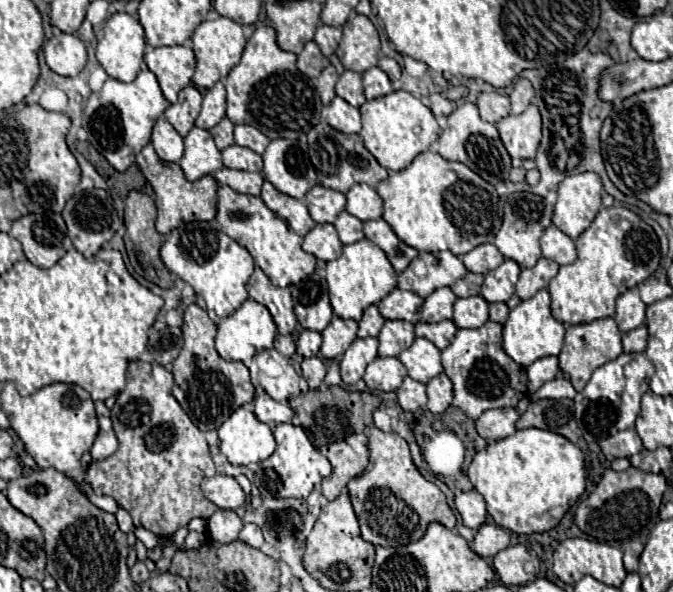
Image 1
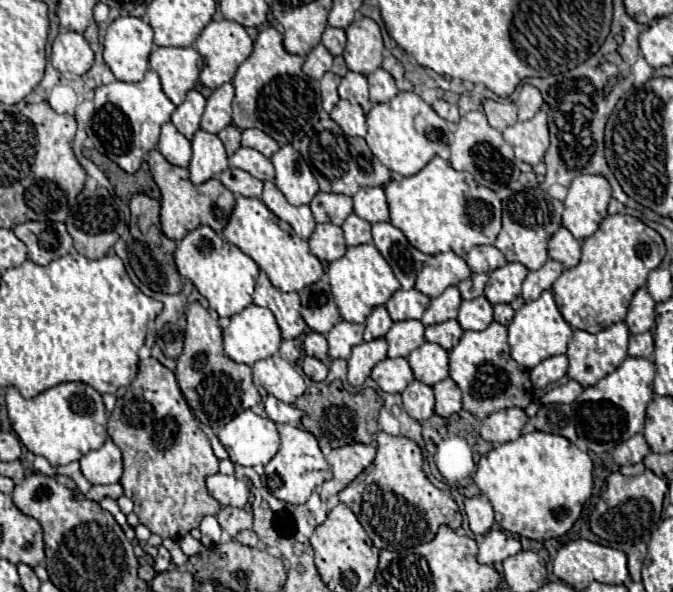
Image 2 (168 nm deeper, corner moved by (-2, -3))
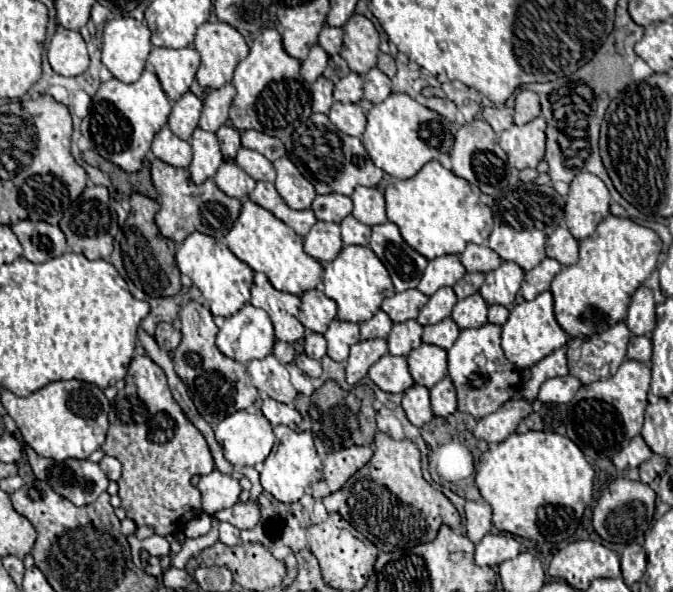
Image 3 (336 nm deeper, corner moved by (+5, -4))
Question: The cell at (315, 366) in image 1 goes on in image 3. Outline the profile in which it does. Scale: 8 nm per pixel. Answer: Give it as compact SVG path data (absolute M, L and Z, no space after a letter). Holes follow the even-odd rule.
M301 353L301 355L295 357L295 365L297 365L303 373L307 373L309 377L319 377L319 375L321 375L321 363L315 361L315 359L311 359L311 357L307 357L305 353Z

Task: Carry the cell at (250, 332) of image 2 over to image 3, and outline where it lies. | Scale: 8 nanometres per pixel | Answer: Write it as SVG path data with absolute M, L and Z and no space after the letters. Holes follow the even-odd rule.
M249 303L235 315L227 317L225 325L217 333L219 351L239 363L271 355L273 345L275 335L269 315Z

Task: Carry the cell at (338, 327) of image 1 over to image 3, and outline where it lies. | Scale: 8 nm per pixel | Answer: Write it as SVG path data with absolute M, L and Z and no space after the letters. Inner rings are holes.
M335 319L323 337L327 339L327 355L333 361L347 361L349 347L359 341L359 325Z

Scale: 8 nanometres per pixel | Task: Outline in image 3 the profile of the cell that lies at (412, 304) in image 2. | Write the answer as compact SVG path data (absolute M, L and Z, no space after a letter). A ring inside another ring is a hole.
M407 289L387 297L381 309L391 317L391 321L409 321L415 319L421 307L427 303L427 297L417 289Z

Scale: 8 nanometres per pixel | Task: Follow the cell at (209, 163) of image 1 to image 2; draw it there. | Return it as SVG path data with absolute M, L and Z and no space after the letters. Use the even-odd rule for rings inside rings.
M198 130L192 138L192 162L190 162L190 180L202 184L210 178L216 178L228 168L228 154L216 134Z

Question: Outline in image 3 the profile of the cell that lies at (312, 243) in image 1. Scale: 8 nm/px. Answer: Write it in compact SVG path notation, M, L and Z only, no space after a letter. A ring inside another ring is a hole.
M317 221L311 227L311 231L307 233L307 237L303 239L303 247L305 247L307 255L319 259L321 263L333 261L343 247L339 225Z

